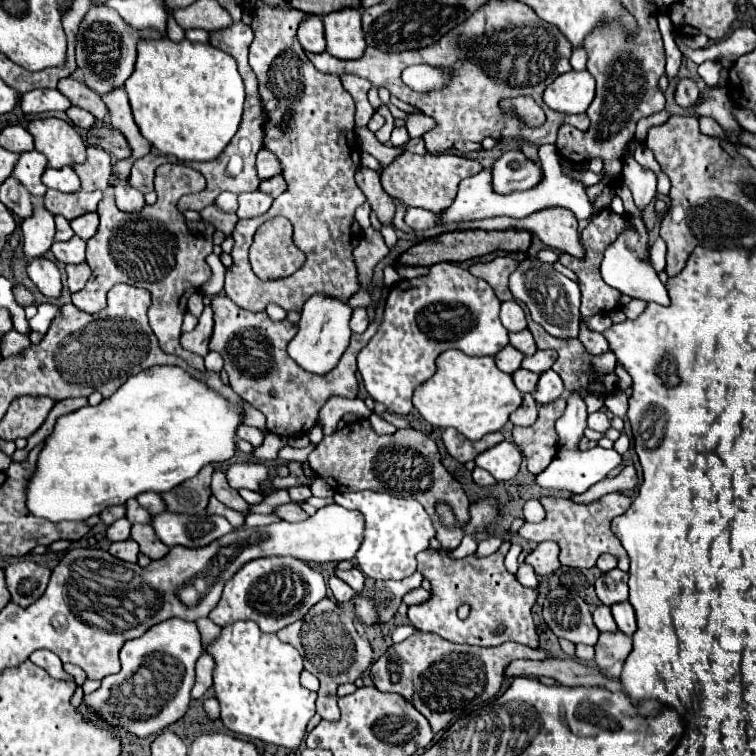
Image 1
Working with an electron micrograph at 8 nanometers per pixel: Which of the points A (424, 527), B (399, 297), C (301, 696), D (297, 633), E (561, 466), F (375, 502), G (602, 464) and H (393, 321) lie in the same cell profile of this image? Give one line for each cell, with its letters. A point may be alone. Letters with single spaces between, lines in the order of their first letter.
A F
B H
C
D
E G

